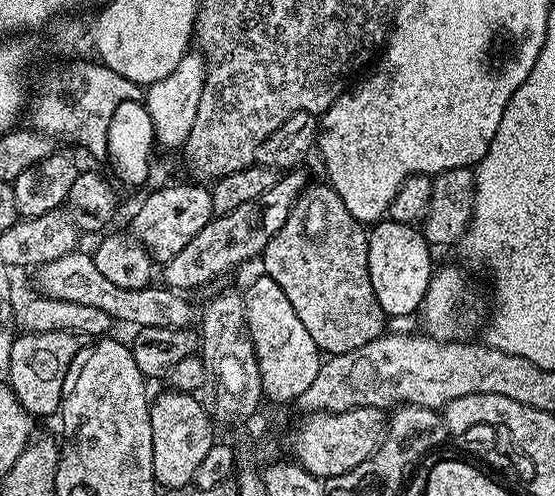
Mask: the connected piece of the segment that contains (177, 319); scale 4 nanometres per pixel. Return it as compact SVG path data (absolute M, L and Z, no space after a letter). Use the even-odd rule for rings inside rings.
M82 250L69 252L64 258L56 258L56 262L43 264L41 295L56 298L64 302L80 302L83 306L96 306L104 310L116 322L122 320L126 324L134 324L138 328L190 328L196 320L196 308L185 300L181 291L165 286L151 286L140 290L124 290L120 286L112 286L100 270L96 270L93 255L82 253Z

